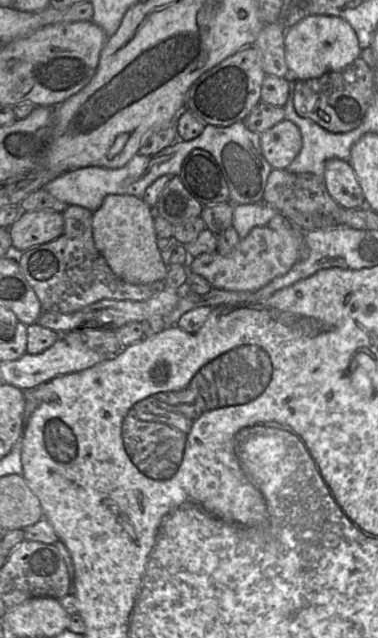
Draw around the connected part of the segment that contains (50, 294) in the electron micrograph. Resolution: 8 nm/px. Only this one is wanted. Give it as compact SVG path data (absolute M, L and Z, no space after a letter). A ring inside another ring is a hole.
M69 205L62 214L64 231L57 239L16 254L19 266L34 289L43 311L72 313L103 299L146 301L166 289L165 280L131 284L114 274L94 244L93 211Z

